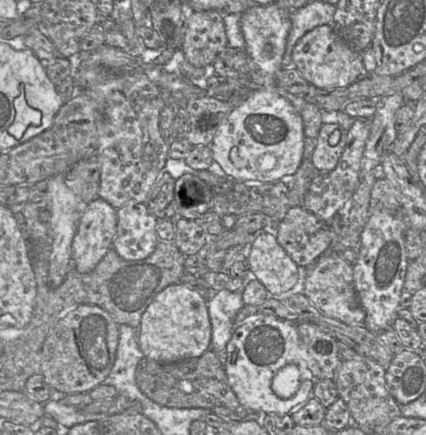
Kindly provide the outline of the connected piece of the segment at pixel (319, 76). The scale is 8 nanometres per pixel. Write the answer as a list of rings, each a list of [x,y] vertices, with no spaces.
[[[321,25],[307,32],[294,46],[292,60],[303,78],[321,89],[349,86],[365,74],[361,52],[343,41],[331,25]]]

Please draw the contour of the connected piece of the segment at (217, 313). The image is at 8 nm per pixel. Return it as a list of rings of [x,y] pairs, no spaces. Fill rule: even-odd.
[[[219,290],[207,302],[212,335],[210,349],[220,358],[223,365],[227,357],[226,346],[233,330],[237,313],[243,307],[241,292]]]

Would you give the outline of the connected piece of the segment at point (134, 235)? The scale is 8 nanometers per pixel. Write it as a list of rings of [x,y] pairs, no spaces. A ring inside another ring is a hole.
[[[134,200],[116,210],[117,226],[112,247],[118,255],[127,261],[138,261],[147,258],[155,250],[159,238],[156,234],[158,218],[147,208],[146,204]]]

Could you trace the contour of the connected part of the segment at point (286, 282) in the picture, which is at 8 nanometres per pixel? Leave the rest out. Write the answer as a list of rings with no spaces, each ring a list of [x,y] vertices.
[[[261,233],[257,236],[247,260],[251,272],[270,295],[289,291],[299,279],[297,264],[272,234]]]

